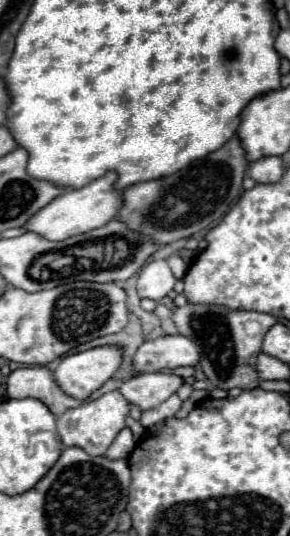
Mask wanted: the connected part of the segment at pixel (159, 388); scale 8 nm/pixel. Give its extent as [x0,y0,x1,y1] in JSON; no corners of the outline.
[120,373,184,411]

